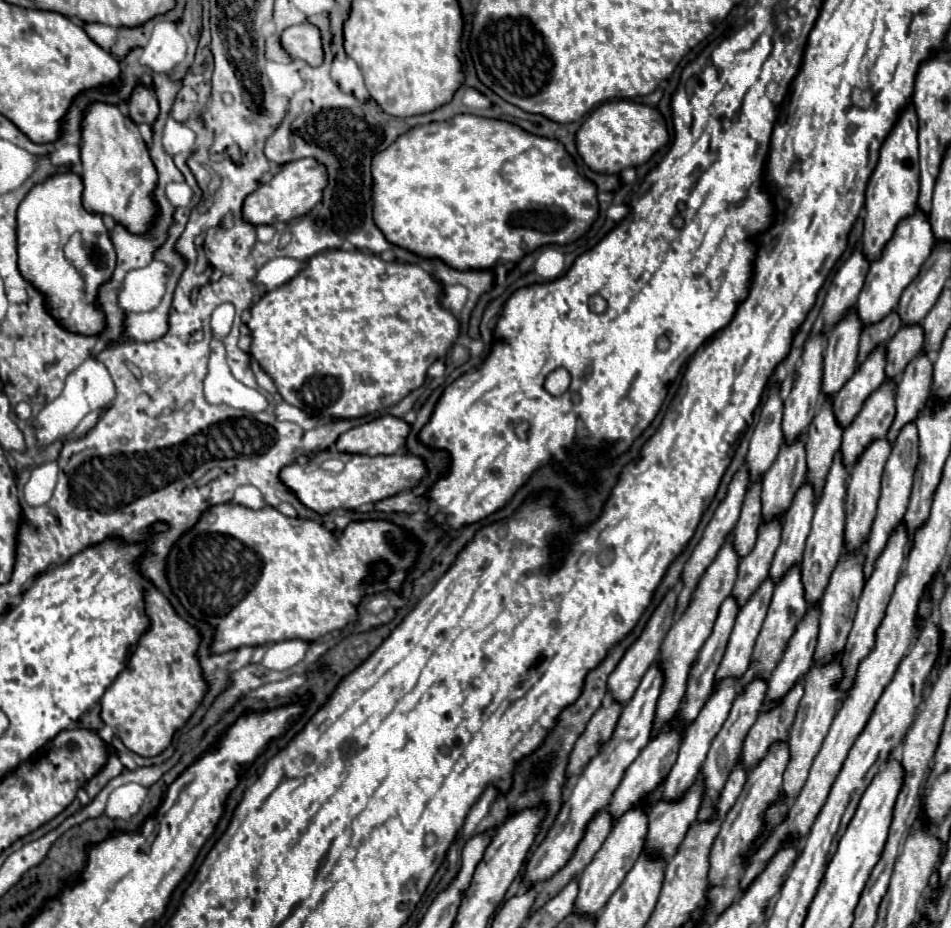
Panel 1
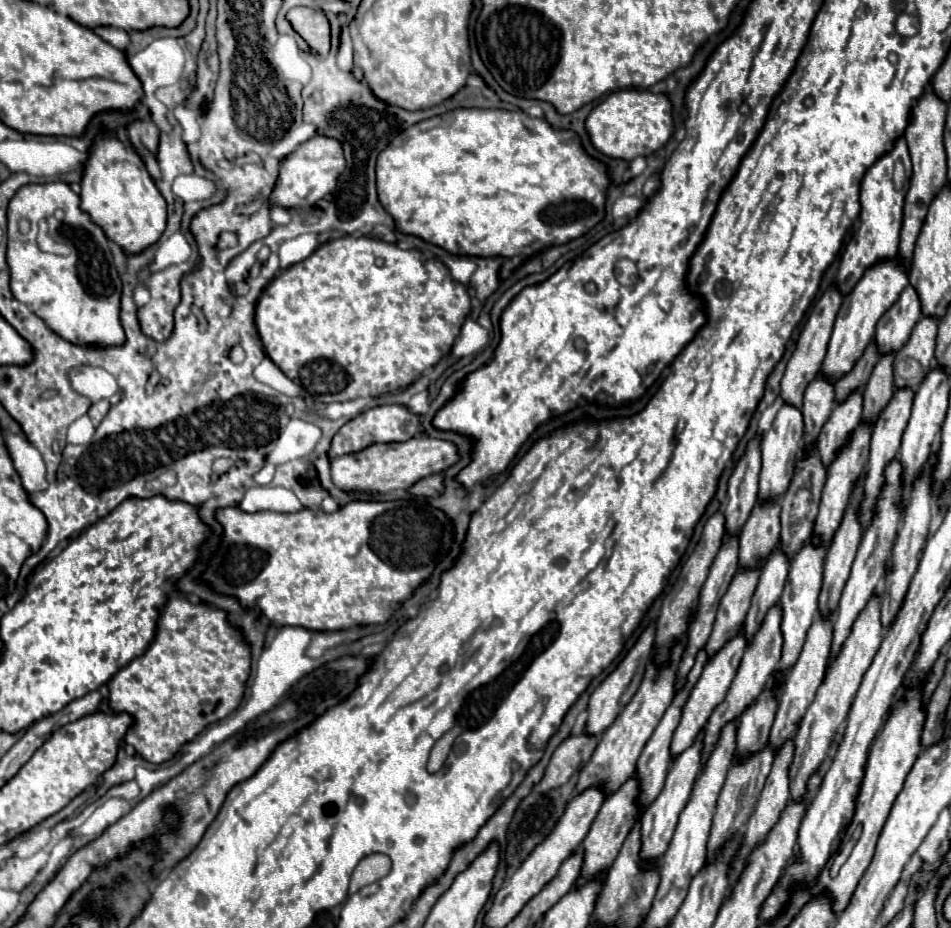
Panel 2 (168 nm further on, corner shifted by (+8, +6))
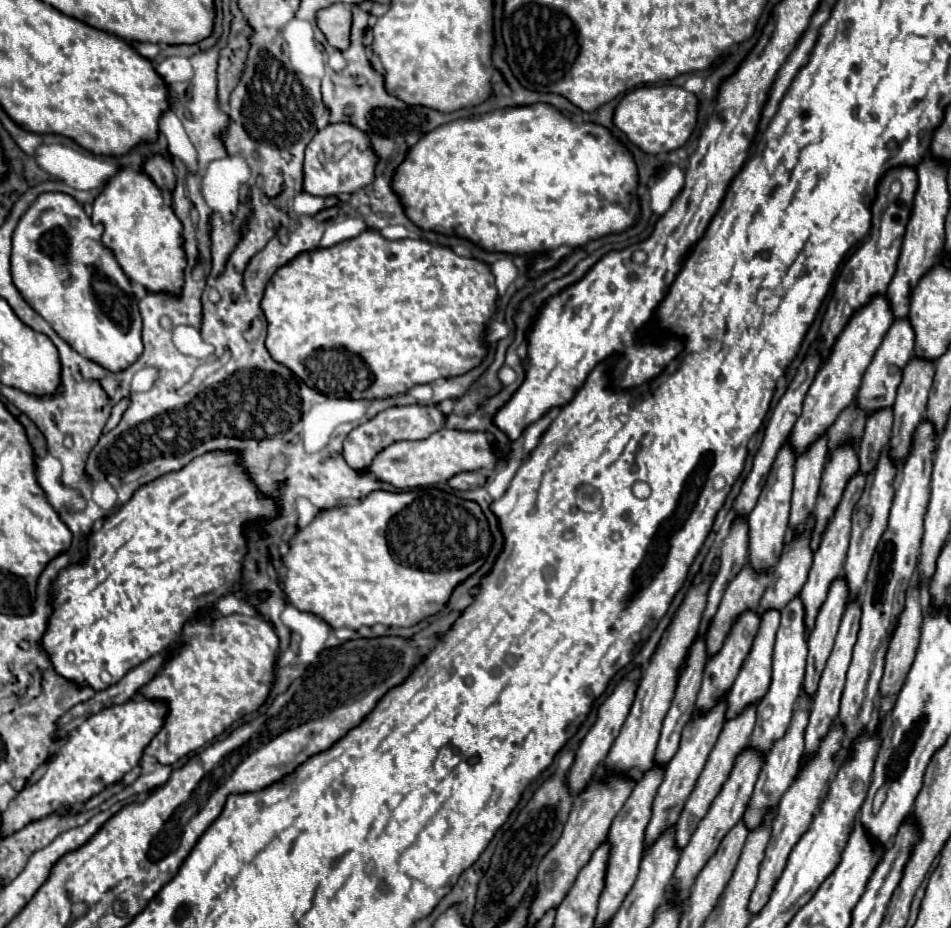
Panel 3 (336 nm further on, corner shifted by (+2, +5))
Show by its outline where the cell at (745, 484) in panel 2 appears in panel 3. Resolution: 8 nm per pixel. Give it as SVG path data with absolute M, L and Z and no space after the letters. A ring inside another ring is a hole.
M737 516L729 528L727 538L723 540L723 546L721 546L721 570L717 572L717 578L713 580L713 586L709 590L707 608L703 612L699 634L703 634L707 630L711 618L717 612L717 606L721 602L721 594L725 592L727 582L747 562L747 554L749 554L749 524L743 516Z

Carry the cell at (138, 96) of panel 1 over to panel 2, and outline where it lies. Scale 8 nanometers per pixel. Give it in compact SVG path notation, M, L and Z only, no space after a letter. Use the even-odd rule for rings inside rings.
M147 119L147 121L135 121L129 125L129 139L133 149L143 157L143 151L149 151L151 155L157 155L159 147L159 129L157 125Z

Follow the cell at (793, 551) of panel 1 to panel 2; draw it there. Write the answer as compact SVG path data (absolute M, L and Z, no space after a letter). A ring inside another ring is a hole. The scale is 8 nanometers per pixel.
M777 547L761 571L761 577L753 595L753 603L745 619L745 641L751 641L751 637L755 637L755 629L759 629L759 625L763 623L767 609L771 609L771 605L779 601L787 579L787 571L789 571L789 559Z

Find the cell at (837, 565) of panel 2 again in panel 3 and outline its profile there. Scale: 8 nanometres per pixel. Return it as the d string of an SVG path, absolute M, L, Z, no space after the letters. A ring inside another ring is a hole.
M839 576L833 580L827 600L823 602L817 614L815 628L809 634L809 656L807 656L807 672L805 672L805 682L803 682L803 690L807 694L815 694L817 690L821 672L833 650L835 634L839 630L839 622L845 612L847 600L849 600L849 586L847 586L845 576Z

